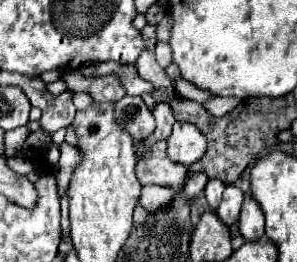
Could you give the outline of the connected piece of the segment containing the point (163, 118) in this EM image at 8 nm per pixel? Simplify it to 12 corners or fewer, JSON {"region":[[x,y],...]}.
{"region":[[157,104],[153,116],[155,132],[145,142],[139,142],[135,154],[139,156],[143,144],[165,140],[175,118],[167,104]]}

